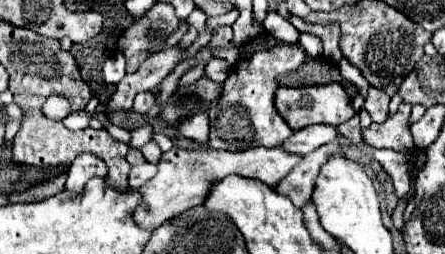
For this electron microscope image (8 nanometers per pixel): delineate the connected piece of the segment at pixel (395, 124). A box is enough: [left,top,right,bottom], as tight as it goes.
[362,104,415,154]

